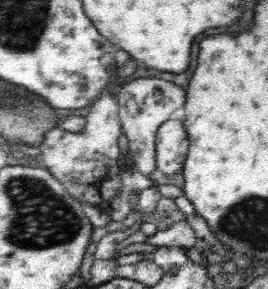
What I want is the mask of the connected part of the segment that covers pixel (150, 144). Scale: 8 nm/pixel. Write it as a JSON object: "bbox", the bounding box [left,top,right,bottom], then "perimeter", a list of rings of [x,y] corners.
{"bbox":[118,78,186,175],"perimeter":[[[136,78],[124,84],[118,94],[120,106],[118,115],[122,131],[128,138],[130,155],[136,168],[144,174],[150,175],[157,167],[155,162],[155,141],[158,128],[170,115],[185,105],[186,92],[174,82],[161,78]]]}

